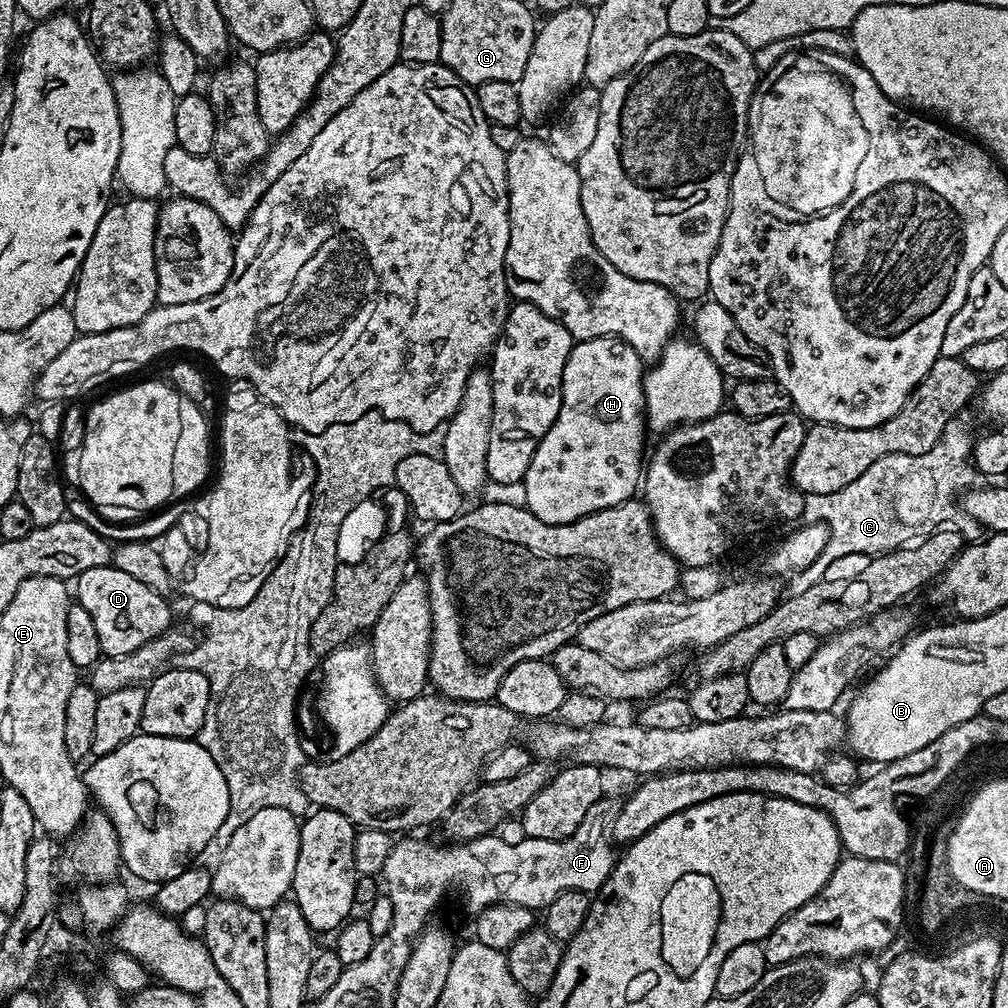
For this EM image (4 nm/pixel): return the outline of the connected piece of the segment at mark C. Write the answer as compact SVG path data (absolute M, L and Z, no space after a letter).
M963 419L946 422L946 430L926 454L886 454L874 466L854 478L850 486L834 490L834 494L804 497L803 519L828 527L828 541L818 558L803 572L795 573L787 595L803 594L814 582L825 579L828 567L847 556L871 558L895 548L905 547L941 528L951 525L958 516L958 497L973 483L974 468L970 457L974 436L968 433Z

